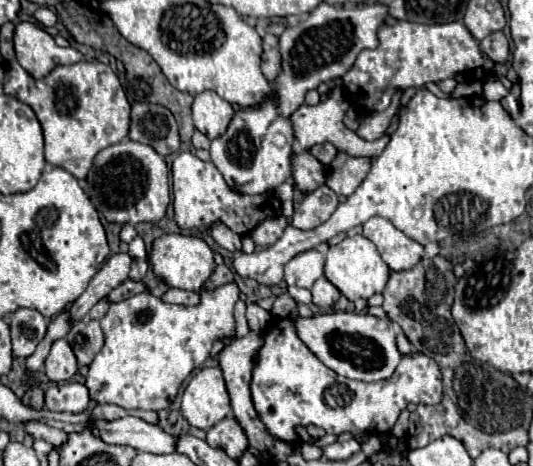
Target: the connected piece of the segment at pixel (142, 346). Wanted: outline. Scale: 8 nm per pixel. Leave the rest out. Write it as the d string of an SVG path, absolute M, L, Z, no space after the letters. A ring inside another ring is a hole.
M228 282L214 290L202 288L202 300L196 306L166 304L150 292L110 304L106 316L100 320L106 342L86 376L90 398L98 404L116 404L126 410L168 408L190 372L204 364L212 344L234 338L234 304L238 294L238 284Z

